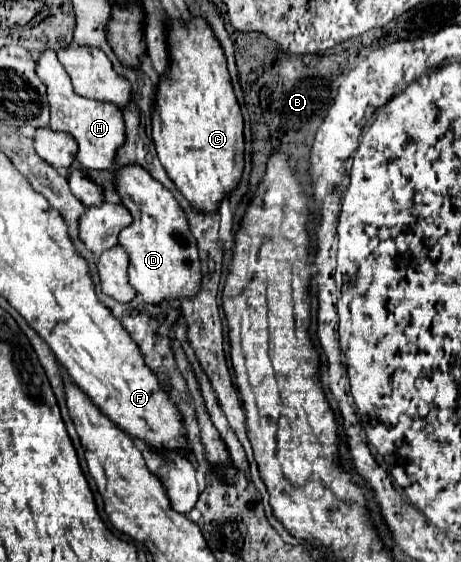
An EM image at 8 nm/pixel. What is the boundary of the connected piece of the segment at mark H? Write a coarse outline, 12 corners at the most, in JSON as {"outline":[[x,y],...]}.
{"outline":[[53,49],[47,85],[49,129],[73,135],[83,167],[111,169],[125,139],[121,109],[77,95]]}

